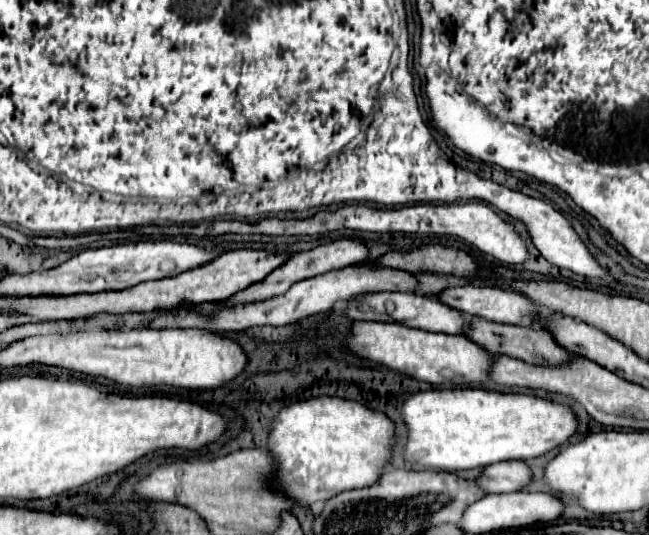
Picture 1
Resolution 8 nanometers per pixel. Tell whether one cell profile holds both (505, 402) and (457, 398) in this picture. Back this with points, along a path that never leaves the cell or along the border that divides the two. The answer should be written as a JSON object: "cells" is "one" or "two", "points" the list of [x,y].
{"cells":"one","points":[[484,412]]}

